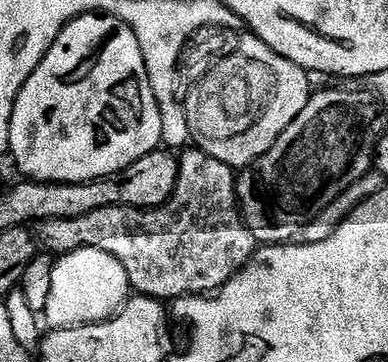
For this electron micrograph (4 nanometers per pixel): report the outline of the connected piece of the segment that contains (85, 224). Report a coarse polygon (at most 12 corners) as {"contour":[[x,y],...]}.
{"contour":[[185,149],[152,210],[107,206],[35,227],[53,256],[110,252],[129,287],[221,290],[258,249],[238,174]]}

